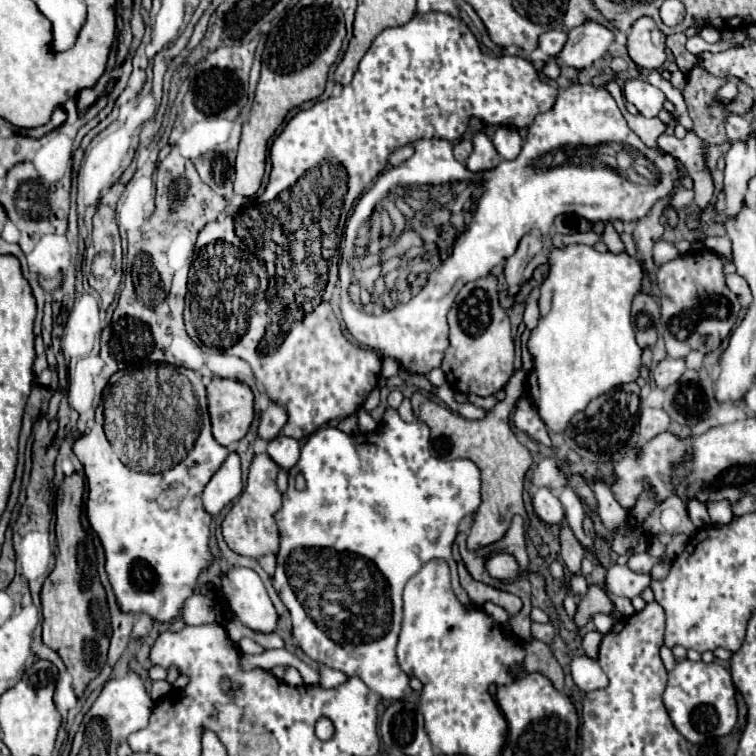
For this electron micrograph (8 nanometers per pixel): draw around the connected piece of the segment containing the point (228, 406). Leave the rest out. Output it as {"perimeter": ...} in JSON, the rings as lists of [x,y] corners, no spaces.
{"perimeter":[[[213,378],[207,386],[213,436],[221,446],[241,440],[253,422],[251,388],[239,380]]]}

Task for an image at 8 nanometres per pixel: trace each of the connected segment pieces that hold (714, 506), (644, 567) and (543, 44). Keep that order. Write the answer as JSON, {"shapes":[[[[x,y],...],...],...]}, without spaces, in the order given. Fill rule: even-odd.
{"shapes":[[[[709,502],[707,512],[709,512],[713,524],[727,524],[733,518],[729,502]]],[[[635,554],[635,556],[629,556],[629,564],[627,566],[633,572],[645,572],[645,574],[649,574],[651,568],[653,568],[653,564],[655,564],[655,558],[651,558],[649,554]]],[[[549,30],[549,32],[541,34],[541,38],[539,38],[539,48],[541,48],[545,54],[549,54],[549,56],[557,56],[557,54],[563,50],[565,42],[567,42],[567,34],[565,34],[565,32]]]]}

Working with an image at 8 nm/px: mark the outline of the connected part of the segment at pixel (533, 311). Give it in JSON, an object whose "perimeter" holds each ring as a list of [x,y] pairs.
{"perimeter":[[[531,300],[525,308],[525,326],[527,328],[535,328],[537,326],[537,318],[539,318],[539,304],[537,300]]]}

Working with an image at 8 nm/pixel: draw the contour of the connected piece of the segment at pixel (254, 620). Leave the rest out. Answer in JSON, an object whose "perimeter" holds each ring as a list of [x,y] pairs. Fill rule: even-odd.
{"perimeter":[[[235,566],[221,576],[223,602],[243,626],[269,634],[277,628],[277,612],[259,574]]]}

